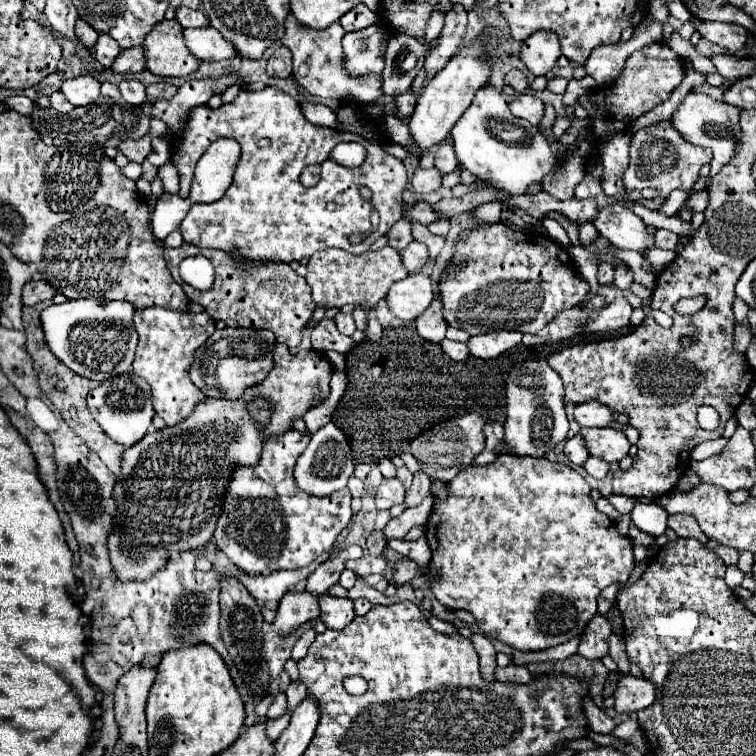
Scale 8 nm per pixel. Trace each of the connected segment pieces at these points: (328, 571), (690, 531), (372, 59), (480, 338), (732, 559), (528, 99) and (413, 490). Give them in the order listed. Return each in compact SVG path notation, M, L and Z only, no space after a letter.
M347 545L341 551L337 551L335 557L327 559L325 563L321 563L309 575L309 579L307 579L307 591L315 593L315 595L327 593L327 589L339 581L339 575L345 569L345 563L349 559L357 559L357 557L361 557L361 547L359 545Z
M679 513L679 515L669 515L669 521L667 521L669 529L673 529L679 537L685 537L685 539L697 539L701 545L709 547L709 539L707 535L699 529L695 517L691 517L689 513Z
M375 23L367 29L347 33L343 37L343 49L347 57L347 69L355 75L361 73L381 73L385 67L383 41L391 39L391 29L383 23Z
M493 331L485 335L475 335L469 339L469 351L473 357L479 359L493 359L507 349L519 345L523 339L523 333L519 331Z
M715 545L715 547L709 547L717 557L721 557L721 561L725 565L736 565L739 558L738 551L731 549L731 547L723 547L723 545Z
M521 93L517 95L511 103L509 103L509 109L515 117L519 119L527 119L531 125L537 125L543 117L543 103L531 95L531 93Z
M423 471L415 473L413 485L407 489L407 499L405 499L405 503L407 503L409 507L419 505L419 503L429 495L429 487L431 487L431 479L429 479Z

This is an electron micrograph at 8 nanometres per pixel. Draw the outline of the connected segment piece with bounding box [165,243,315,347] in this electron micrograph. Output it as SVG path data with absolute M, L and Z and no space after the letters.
M183 243L177 249L165 247L165 261L167 267L173 275L173 279L177 283L181 283L179 277L179 263L181 259L189 257L189 255L203 255L207 257L217 273L215 285L209 291L197 291L193 287L189 287L187 283L183 283L183 291L185 295L199 303L215 321L223 321L227 327L255 327L255 329L271 329L279 343L287 345L287 347L299 347L301 337L303 337L303 329L307 327L313 311L315 311L315 301L311 299L311 287L307 285L307 281L303 277L299 277L289 265L285 263L265 263L265 265L253 265L253 263L235 263L235 259L227 257L223 251L217 249L199 249L195 245L187 245Z

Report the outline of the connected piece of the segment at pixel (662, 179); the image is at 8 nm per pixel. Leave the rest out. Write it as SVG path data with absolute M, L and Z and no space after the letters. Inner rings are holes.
M669 121L645 127L645 129L637 131L631 139L631 163L623 175L625 201L633 201L651 211L657 211L659 205L663 205L663 201L669 197L669 193L673 189L691 191L693 183L699 177L699 169L709 161L711 161L711 149L703 149L703 147L695 147L695 145L687 143L671 127ZM645 187L655 187L661 191L661 195L653 201L645 201L641 197L641 189L645 189Z

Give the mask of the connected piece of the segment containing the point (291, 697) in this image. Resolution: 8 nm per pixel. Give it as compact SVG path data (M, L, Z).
M293 681L289 687L287 687L287 701L289 701L289 709L295 711L295 707L305 699L307 695L307 687L301 683L301 681Z

